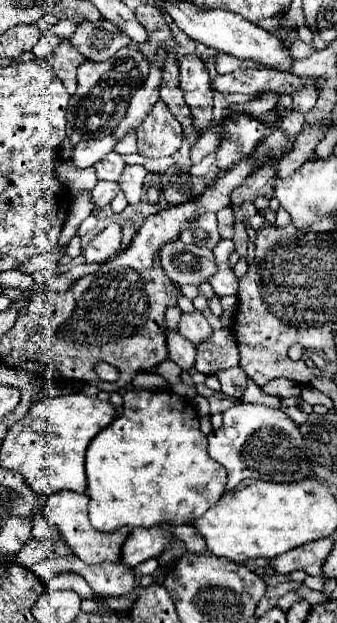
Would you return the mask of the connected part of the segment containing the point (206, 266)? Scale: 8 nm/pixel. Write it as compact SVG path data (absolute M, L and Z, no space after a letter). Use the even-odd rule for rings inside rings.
M173 241L161 247L161 265L171 281L177 285L195 285L209 281L217 271L213 253L199 245L185 245Z

